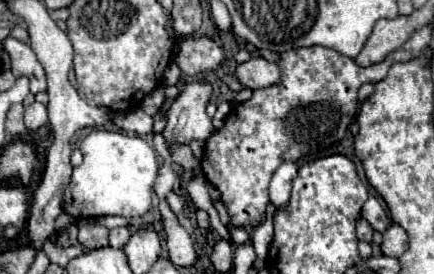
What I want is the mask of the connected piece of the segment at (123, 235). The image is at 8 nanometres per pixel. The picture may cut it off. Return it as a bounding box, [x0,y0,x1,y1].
[109,228,131,248]

